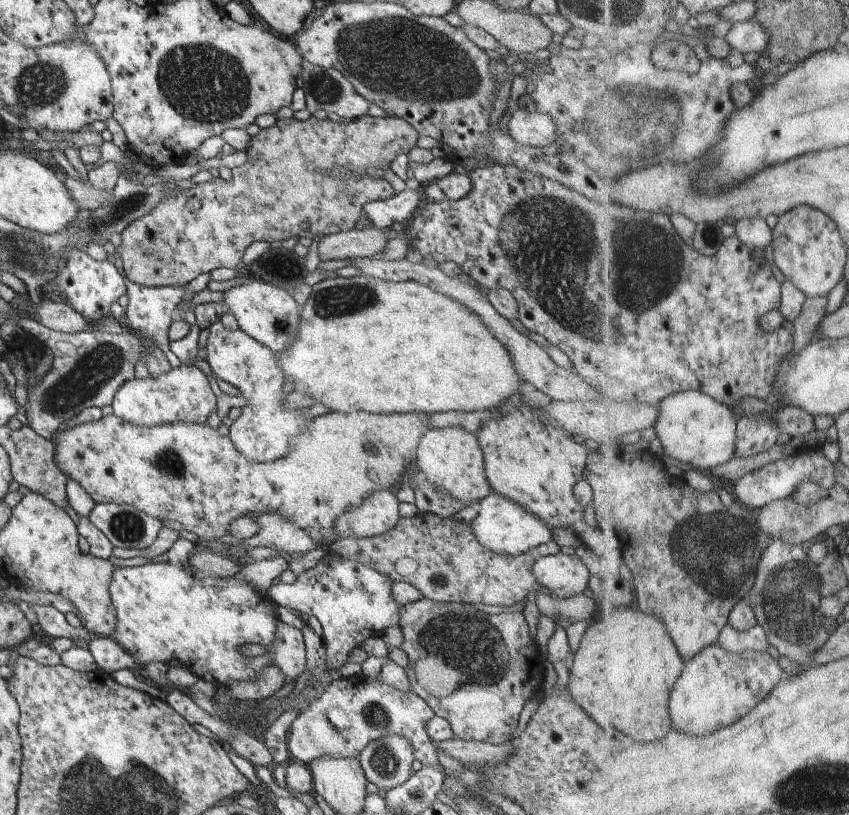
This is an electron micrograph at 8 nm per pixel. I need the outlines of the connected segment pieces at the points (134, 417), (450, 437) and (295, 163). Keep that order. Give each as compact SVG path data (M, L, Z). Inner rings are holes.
M201 365L172 366L166 374L148 376L144 380L134 379L125 382L114 395L113 414L134 426L160 426L172 422L204 424L208 416L217 408L206 374Z
M448 426L426 432L418 441L415 469L432 486L440 488L444 496L450 496L464 506L477 507L479 502L490 493L490 484L486 478L484 457L477 435L467 432L460 426Z
M366 115L340 124L340 138L336 142L327 142L316 132L316 128L322 128L316 124L318 121L314 117L306 121L292 117L277 120L270 128L260 129L258 134L251 138L250 148L246 151L247 161L233 170L232 178L228 178L228 181L221 177L214 178L212 181L192 186L191 189L166 196L150 214L137 218L126 226L120 234L124 242L120 252L128 250L130 254L121 256L125 276L145 287L185 286L203 272L212 272L215 268L222 267L235 269L244 261L244 253L254 241L266 240L271 243L289 238L312 239L314 236L324 237L332 233L351 231L358 218L363 216L360 212L364 200L383 201L396 194L388 180L366 178L366 170L389 168L396 156L408 154L417 146L419 134L416 129L403 118ZM350 165L354 174L362 176L364 188L360 182L352 182L350 188L348 182L344 184L342 180L330 176L330 170L334 170L336 166L350 168ZM195 197L200 199L201 206L192 211L186 203Z

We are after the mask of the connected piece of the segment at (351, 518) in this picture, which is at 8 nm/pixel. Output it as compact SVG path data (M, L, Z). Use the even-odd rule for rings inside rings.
M394 491L370 494L360 506L346 510L334 523L338 538L372 538L396 528L399 501Z

